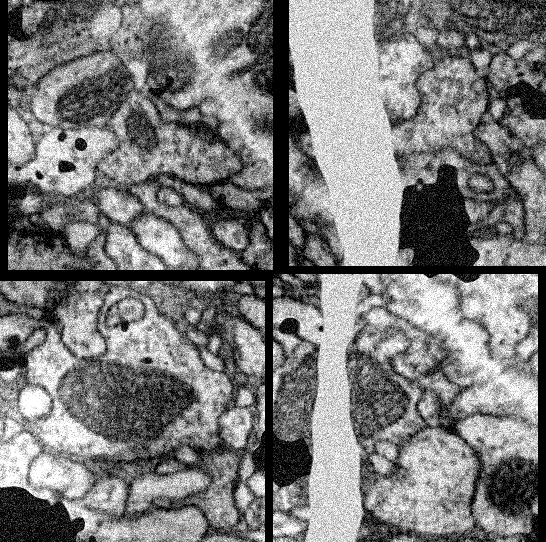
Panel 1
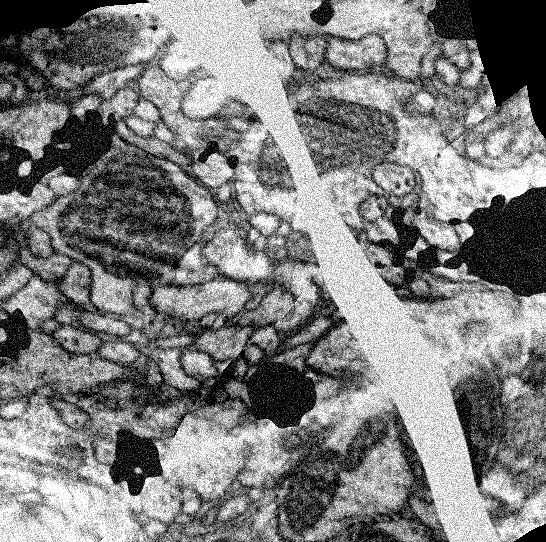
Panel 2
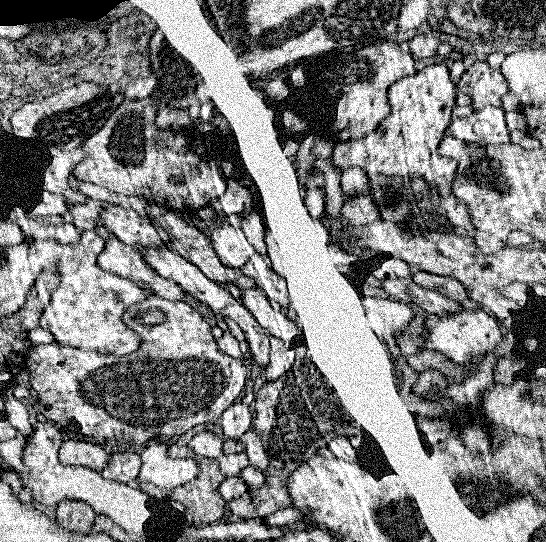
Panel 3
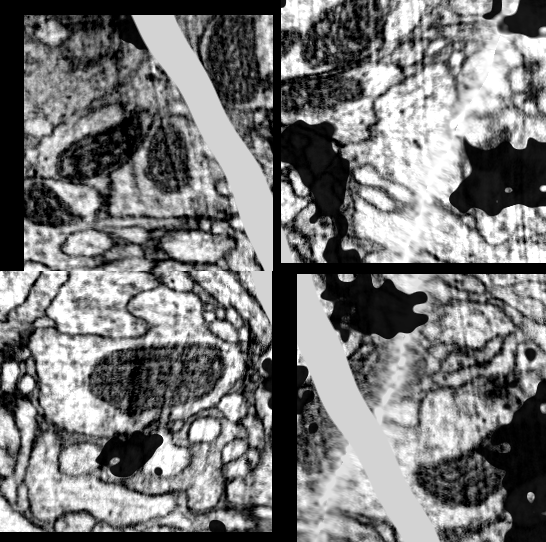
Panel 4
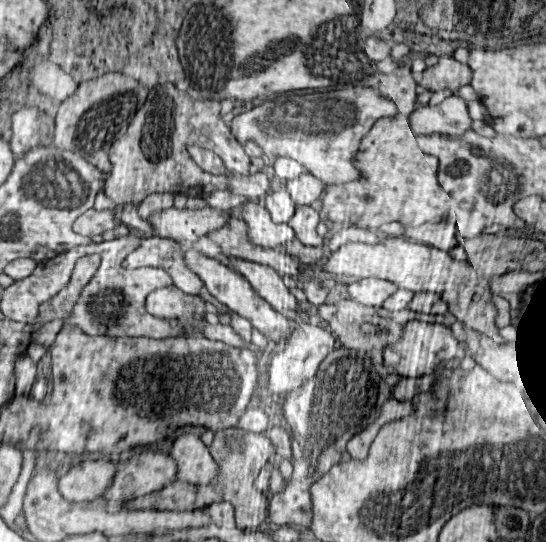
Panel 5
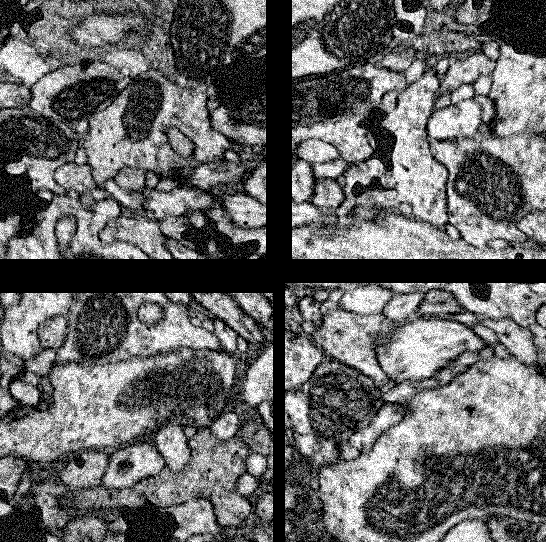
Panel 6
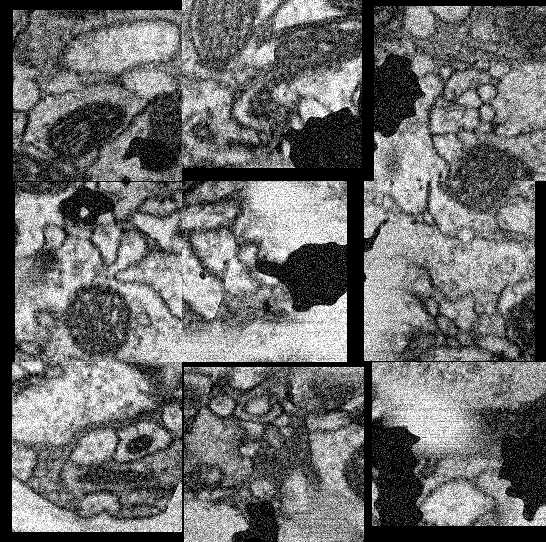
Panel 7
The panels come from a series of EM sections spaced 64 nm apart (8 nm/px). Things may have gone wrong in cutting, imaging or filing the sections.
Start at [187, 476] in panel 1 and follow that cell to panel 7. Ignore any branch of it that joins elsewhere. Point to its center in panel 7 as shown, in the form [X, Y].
[173, 416]

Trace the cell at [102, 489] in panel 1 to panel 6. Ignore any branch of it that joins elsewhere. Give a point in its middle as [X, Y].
[131, 464]

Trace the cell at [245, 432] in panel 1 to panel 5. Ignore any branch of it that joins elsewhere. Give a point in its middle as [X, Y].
[254, 420]

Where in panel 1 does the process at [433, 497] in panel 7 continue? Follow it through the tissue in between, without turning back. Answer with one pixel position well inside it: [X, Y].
[526, 471]

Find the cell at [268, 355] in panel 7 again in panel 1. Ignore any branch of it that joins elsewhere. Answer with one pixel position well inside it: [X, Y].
[289, 341]

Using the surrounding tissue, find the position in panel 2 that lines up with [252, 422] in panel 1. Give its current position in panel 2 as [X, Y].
[198, 179]

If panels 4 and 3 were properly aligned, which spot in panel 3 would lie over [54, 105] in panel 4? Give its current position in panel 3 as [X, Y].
[23, 87]

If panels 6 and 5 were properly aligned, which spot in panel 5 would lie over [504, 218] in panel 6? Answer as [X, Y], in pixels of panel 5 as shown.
[503, 202]

